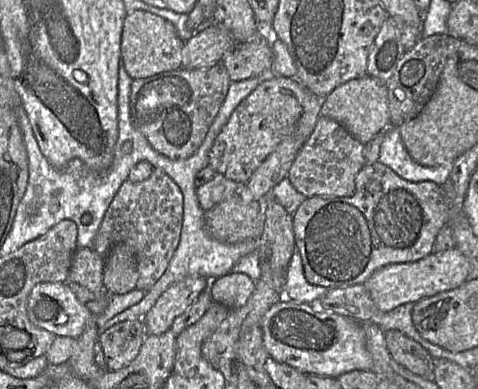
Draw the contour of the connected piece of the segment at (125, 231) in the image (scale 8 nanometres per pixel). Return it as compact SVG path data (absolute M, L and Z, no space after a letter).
M154 168L144 181L133 183L126 180L110 203L90 247L105 259L110 248L117 243L129 245L137 260L139 278L136 289L147 292L165 272L180 240L183 220L183 195L178 185L160 168Z

